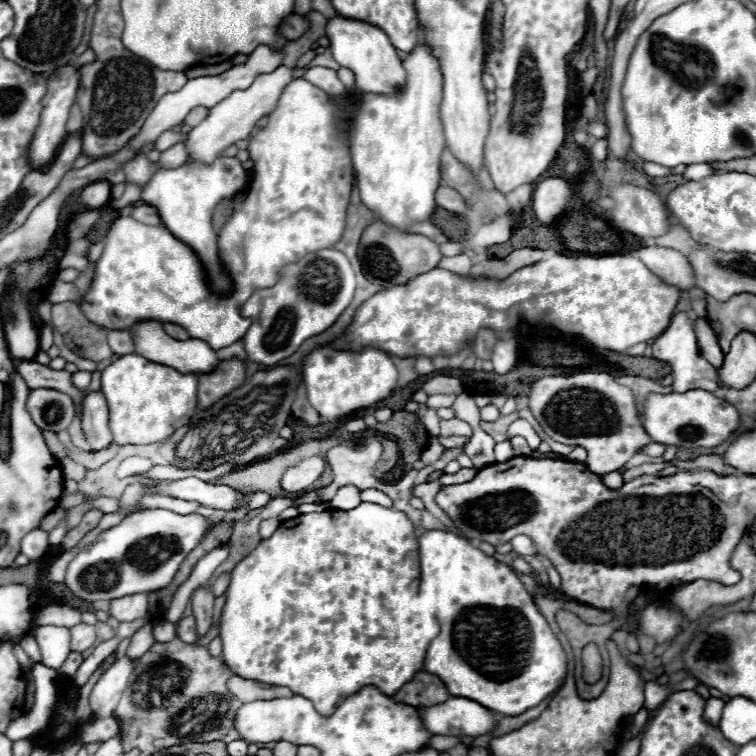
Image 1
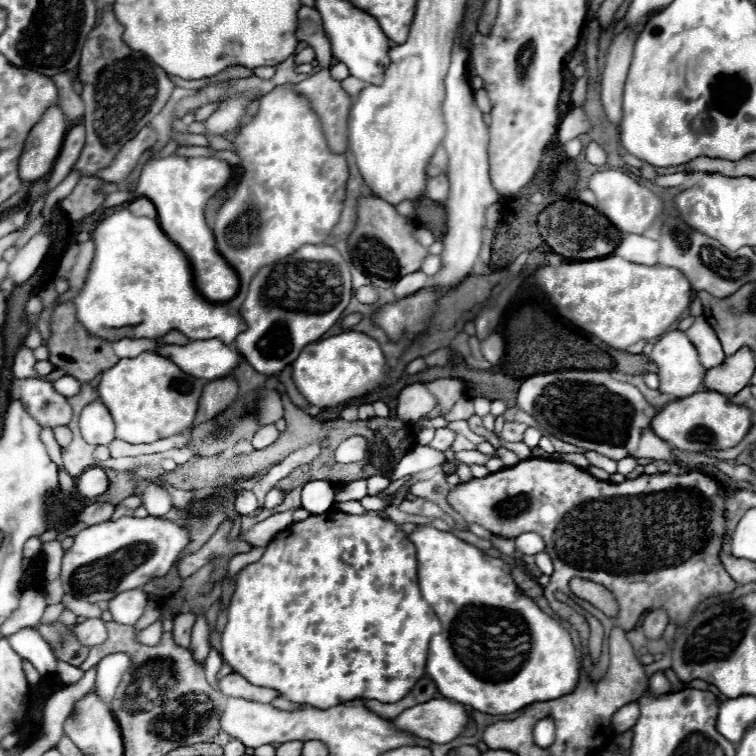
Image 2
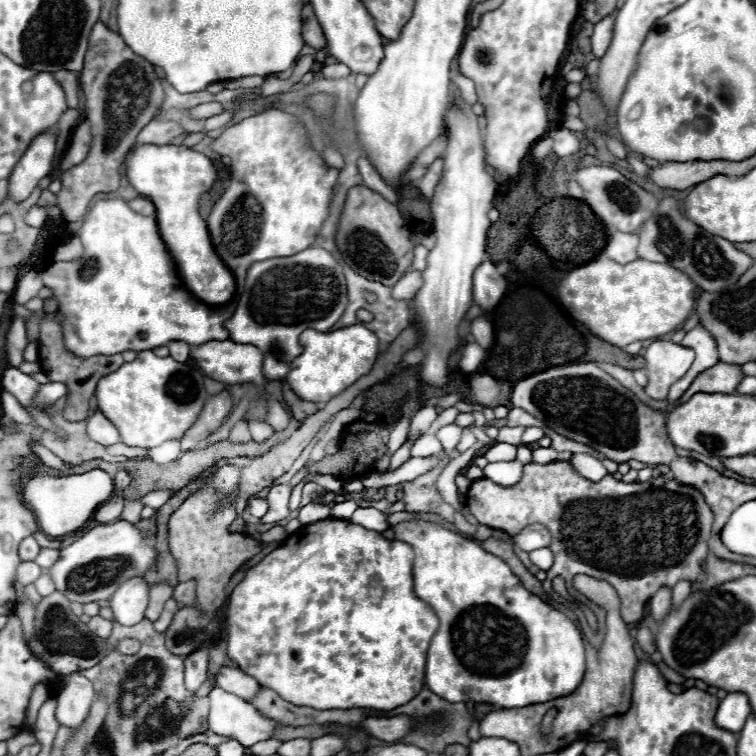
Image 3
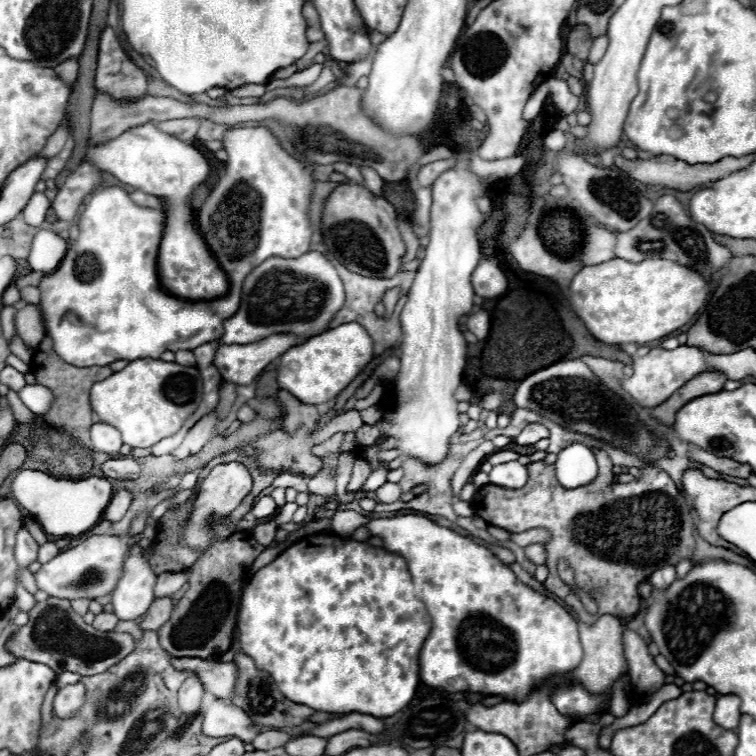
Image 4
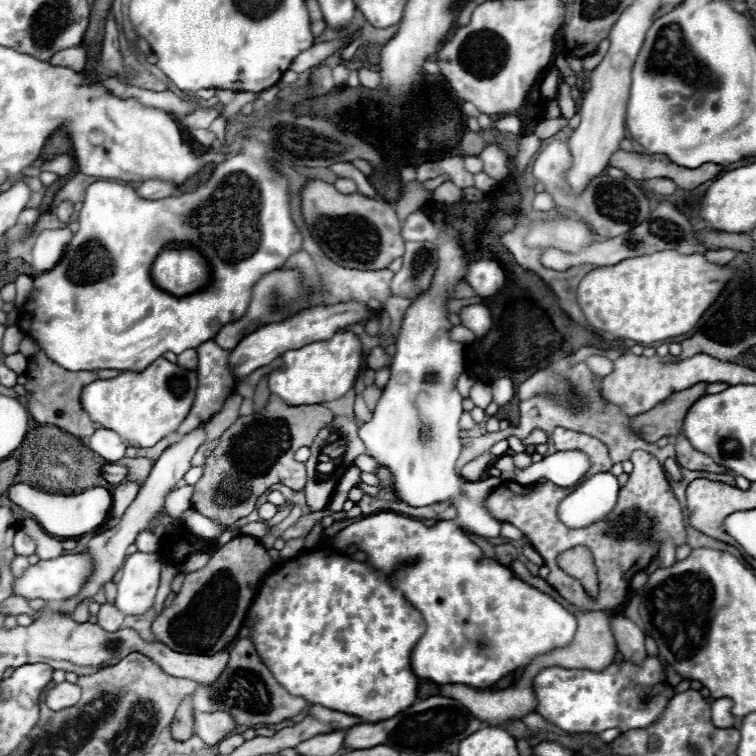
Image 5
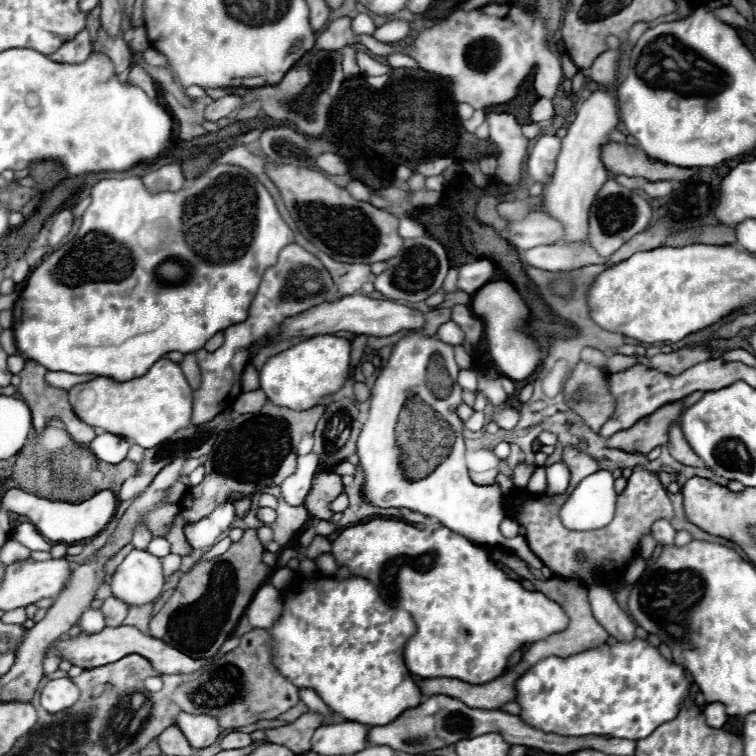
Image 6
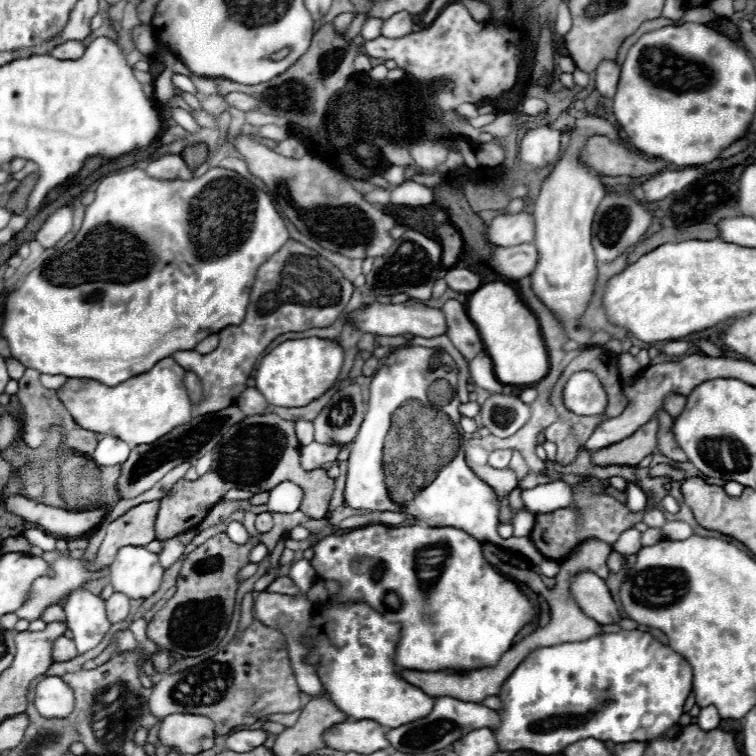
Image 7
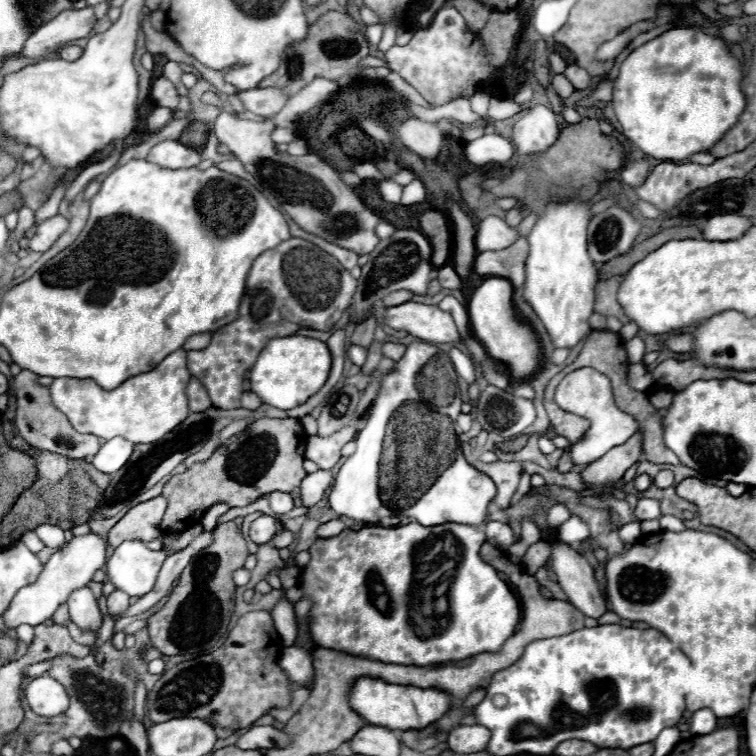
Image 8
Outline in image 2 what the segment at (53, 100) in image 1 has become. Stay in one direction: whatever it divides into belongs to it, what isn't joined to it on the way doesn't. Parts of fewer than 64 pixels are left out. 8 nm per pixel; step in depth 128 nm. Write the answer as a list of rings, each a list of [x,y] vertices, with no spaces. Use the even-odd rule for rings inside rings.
[[[60,106],[48,108],[48,112],[30,130],[26,138],[26,144],[18,162],[18,174],[22,182],[36,182],[52,170],[60,154],[66,132],[68,132],[68,126]]]

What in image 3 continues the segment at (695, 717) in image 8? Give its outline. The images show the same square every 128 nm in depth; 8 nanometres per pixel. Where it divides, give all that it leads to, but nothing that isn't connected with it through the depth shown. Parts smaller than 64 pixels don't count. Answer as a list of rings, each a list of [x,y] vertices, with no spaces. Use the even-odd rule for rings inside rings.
[[[728,694],[726,698],[720,700],[720,706],[716,710],[716,726],[724,728],[728,732],[740,732],[748,714],[752,712],[748,704],[746,694]]]

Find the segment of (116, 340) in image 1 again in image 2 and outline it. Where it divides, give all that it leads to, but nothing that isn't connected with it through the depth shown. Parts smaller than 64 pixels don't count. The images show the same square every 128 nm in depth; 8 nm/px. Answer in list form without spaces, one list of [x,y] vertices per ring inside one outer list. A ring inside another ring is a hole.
[[[118,340],[118,342],[112,342],[112,348],[116,352],[118,358],[136,358],[138,354],[142,352],[154,352],[156,350],[156,342],[154,340]]]

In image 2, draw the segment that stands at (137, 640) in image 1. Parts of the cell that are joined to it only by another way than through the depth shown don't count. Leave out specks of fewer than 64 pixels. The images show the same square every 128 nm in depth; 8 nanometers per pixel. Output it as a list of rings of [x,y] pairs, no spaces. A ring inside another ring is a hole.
[[[110,654],[110,656],[102,658],[100,664],[96,666],[96,686],[94,686],[94,692],[106,704],[112,702],[116,686],[120,684],[120,678],[128,670],[128,666],[130,666],[130,658],[126,654]]]

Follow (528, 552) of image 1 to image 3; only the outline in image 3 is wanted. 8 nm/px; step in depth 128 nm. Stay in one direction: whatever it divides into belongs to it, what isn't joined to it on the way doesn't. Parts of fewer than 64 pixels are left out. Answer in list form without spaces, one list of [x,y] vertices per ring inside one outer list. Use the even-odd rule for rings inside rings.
[[[532,524],[532,526],[524,528],[520,534],[512,536],[512,538],[514,538],[514,544],[518,548],[522,548],[524,552],[532,552],[536,548],[546,548],[552,542],[552,536],[550,536],[548,528],[540,526],[540,524]]]

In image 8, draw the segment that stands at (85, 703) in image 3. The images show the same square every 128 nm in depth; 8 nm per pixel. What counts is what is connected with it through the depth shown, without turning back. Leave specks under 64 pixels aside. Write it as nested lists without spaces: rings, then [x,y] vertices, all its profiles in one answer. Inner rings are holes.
[[[46,674],[40,678],[34,678],[24,688],[24,698],[28,706],[32,708],[32,712],[36,712],[38,716],[46,716],[46,718],[58,716],[70,706],[66,688]]]

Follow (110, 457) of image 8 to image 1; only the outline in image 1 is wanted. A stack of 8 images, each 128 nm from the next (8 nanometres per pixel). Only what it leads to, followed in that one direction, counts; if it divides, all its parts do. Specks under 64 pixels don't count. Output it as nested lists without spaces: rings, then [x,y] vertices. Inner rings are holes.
[[[90,392],[82,402],[82,432],[92,450],[110,446],[112,432],[108,426],[108,406],[102,392]]]

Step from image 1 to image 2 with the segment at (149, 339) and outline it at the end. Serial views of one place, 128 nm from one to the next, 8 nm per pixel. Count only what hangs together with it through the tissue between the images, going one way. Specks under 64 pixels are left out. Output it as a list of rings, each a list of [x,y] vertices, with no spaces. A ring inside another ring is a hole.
[[[216,338],[194,340],[186,346],[164,344],[158,354],[170,358],[186,374],[192,374],[196,378],[206,378],[206,380],[216,380],[232,374],[242,358],[242,354],[230,350],[228,344]]]

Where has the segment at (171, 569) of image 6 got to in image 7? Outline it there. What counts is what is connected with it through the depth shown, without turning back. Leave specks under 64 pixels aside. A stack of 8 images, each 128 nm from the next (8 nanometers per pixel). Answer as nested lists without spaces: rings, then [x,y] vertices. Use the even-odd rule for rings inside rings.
[[[178,536],[170,538],[170,540],[162,540],[162,544],[164,544],[164,548],[162,548],[162,552],[158,554],[158,558],[160,558],[160,564],[162,564],[164,568],[170,568],[176,560],[182,558],[186,546],[178,540]]]

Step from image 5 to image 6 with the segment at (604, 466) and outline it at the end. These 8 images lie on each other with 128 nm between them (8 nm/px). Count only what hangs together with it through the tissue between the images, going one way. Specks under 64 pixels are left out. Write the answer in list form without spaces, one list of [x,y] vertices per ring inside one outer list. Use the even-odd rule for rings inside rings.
[[[574,448],[574,464],[570,466],[568,492],[564,492],[562,496],[556,496],[552,500],[546,500],[546,498],[536,498],[534,494],[520,496],[520,494],[524,494],[524,490],[516,490],[512,496],[504,498],[504,504],[512,502],[518,508],[518,520],[526,526],[526,540],[528,540],[528,546],[532,548],[532,552],[556,576],[580,578],[586,586],[590,582],[594,582],[596,578],[602,578],[600,574],[604,574],[606,578],[612,578],[618,574],[616,568],[624,570],[626,564],[638,554],[640,536],[650,532],[652,522],[658,518],[672,520],[672,516],[674,516],[666,488],[660,484],[658,474],[648,474],[646,470],[642,470],[638,466],[630,476],[626,490],[616,498],[616,512],[608,526],[598,528],[598,530],[588,530],[588,532],[568,530],[562,524],[562,520],[558,518],[558,500],[568,500],[568,494],[572,494],[574,486],[578,486],[580,480],[590,476],[590,468],[598,468],[598,462],[594,458],[590,458],[588,454],[582,454]],[[578,552],[584,552],[584,556],[590,564],[580,564],[580,560],[574,560],[574,554],[578,554]],[[596,570],[600,570],[600,574],[596,574]]]

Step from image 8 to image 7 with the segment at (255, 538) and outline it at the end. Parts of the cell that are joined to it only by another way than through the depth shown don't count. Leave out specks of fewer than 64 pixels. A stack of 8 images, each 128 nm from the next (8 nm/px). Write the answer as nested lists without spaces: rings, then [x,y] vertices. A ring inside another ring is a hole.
[[[262,512],[256,516],[256,532],[258,534],[264,534],[264,532],[270,532],[272,530],[272,514],[268,512]]]

